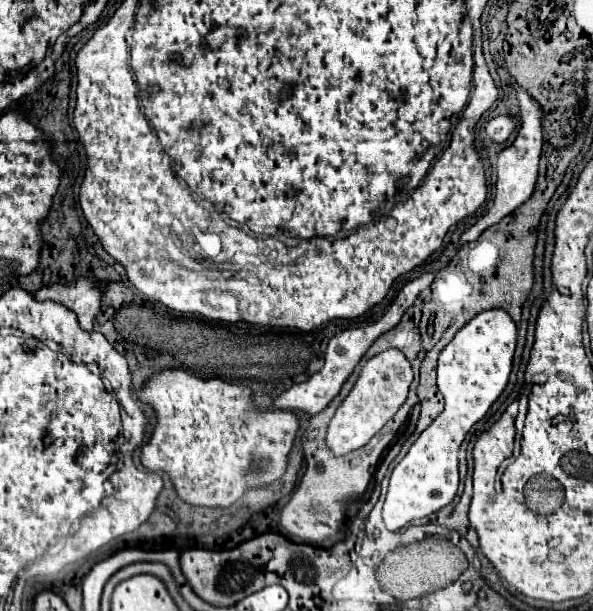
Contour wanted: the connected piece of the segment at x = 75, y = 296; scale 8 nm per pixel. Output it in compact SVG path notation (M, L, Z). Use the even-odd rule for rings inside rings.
M79 279L75 285L51 285L43 287L33 295L37 301L55 301L69 311L75 311L79 327L83 331L93 329L95 315L99 311L99 303L103 297L103 287L89 281L89 279Z

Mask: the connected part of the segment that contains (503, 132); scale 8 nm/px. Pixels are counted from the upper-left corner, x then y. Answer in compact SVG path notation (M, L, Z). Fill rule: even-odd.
M501 115L501 117L495 117L487 123L485 133L489 139L493 139L497 143L505 143L517 125L519 125L519 121L513 115Z

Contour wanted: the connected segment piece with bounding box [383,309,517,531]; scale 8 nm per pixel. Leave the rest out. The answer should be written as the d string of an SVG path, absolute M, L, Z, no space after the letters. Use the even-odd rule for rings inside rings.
M487 309L475 315L453 341L441 351L437 385L445 397L443 413L417 437L407 455L391 473L389 491L383 503L383 523L389 531L399 531L407 523L427 517L449 505L457 493L457 451L469 429L485 417L493 401L509 381L517 325L503 309Z

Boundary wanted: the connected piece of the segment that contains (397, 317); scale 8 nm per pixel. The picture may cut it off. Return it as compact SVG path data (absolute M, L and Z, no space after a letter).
M423 273L423 275L415 277L413 281L409 281L409 283L399 291L399 295L397 295L395 301L393 301L393 305L385 311L385 315L381 317L381 321L375 321L375 323L365 325L365 327L360 325L351 326L345 329L345 331L341 331L339 335L335 335L335 337L329 341L329 347L327 347L327 353L325 353L325 367L323 367L319 373L315 373L311 379L307 379L305 383L297 383L297 385L293 385L289 391L281 393L281 395L273 401L273 407L277 407L277 409L289 409L289 411L299 411L299 413L311 413L311 415L323 411L323 409L339 395L343 383L349 379L349 375L353 373L353 369L357 367L357 363L361 361L361 357L365 355L365 351L371 347L371 343L373 343L379 335L391 331L391 329L401 321L401 317L403 317L403 313L407 311L407 307L413 305L413 301L417 299L417 295L419 295L423 289L427 289L427 287L433 283L433 279L435 279L433 273Z

